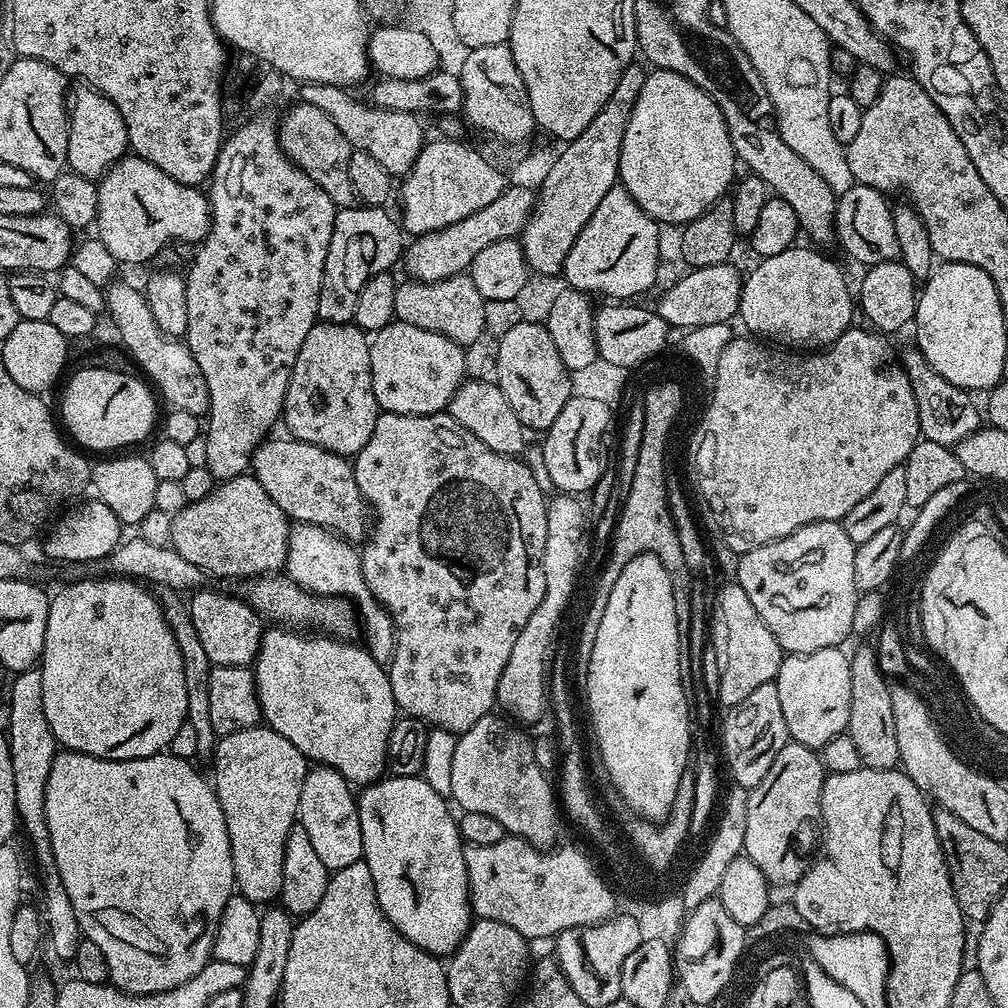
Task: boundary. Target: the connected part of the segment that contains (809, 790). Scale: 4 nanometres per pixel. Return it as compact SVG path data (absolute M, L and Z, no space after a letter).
M788 743L778 750L778 758L774 758L774 766L766 770L766 778L758 782L756 788L748 794L748 809L746 810L746 838L744 839L743 855L749 856L762 870L769 885L788 884L794 886L807 874L813 863L812 851L817 851L822 840L822 821L820 819L820 803L822 802L822 786L825 778L824 763L813 749L805 744Z

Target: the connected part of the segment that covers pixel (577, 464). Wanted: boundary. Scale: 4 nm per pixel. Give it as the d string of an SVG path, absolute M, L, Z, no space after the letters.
M574 395L562 406L562 414L546 430L544 440L544 468L552 484L564 494L591 493L602 473L604 464L604 435L612 420L613 409L594 398Z

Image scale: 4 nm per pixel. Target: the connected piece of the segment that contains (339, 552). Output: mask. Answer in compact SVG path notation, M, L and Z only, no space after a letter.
M297 523L288 534L288 562L286 565L286 575L305 591L317 596L342 596L345 600L352 601L358 609L359 619L362 621L362 636L366 641L366 647L370 655L375 660L388 662L392 659L392 648L396 645L396 631L392 625L392 619L388 617L388 610L380 605L372 597L372 591L366 586L366 578L362 578L362 568L360 566L359 551L349 541L341 540L339 536L327 532L324 528L319 528L313 524Z

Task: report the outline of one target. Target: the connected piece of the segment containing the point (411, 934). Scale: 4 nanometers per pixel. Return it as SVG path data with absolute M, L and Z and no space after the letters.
M388 774L375 784L367 785L361 792L364 793L359 793L356 809L362 830L362 859L370 866L370 878L374 878L374 890L378 894L380 909L406 939L414 942L414 946L424 952L431 952L433 956L451 957L469 930L470 901L464 862L466 845L460 839L460 825L457 817L452 817L453 809L449 801L440 796L423 775Z

